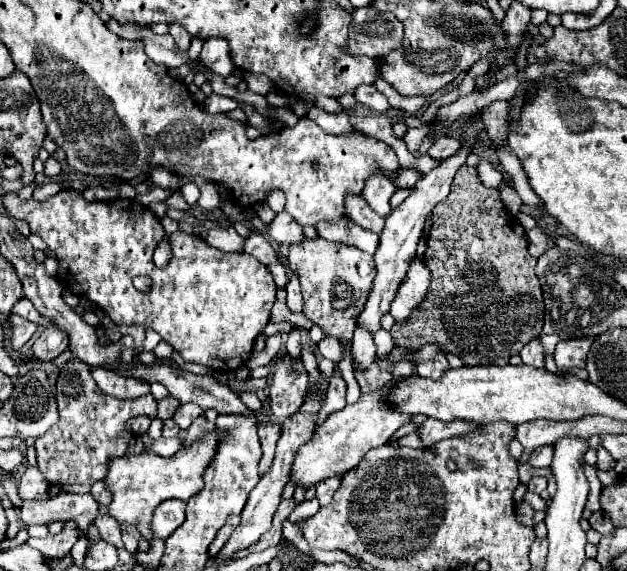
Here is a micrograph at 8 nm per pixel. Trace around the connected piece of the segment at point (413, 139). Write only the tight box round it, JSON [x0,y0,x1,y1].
[403,126,425,154]

